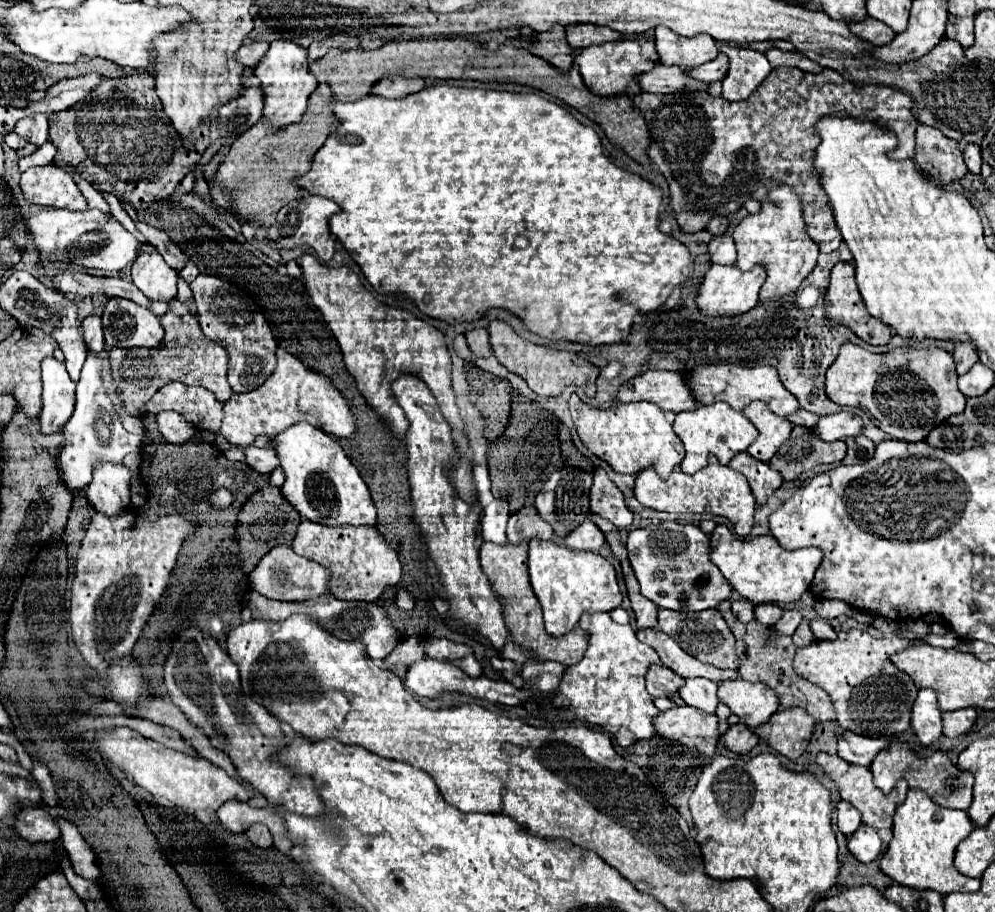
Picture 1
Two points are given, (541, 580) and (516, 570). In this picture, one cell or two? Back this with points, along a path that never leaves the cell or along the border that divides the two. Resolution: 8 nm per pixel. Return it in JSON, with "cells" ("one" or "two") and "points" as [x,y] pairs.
{"cells":"two","points":[[529,540],[527,568],[531,588],[534,595],[538,598],[539,606],[541,606],[543,611],[544,627],[550,634]]}

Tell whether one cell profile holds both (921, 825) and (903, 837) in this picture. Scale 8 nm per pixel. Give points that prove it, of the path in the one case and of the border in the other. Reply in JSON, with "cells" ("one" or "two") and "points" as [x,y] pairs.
{"cells":"one","points":[[913,835]]}

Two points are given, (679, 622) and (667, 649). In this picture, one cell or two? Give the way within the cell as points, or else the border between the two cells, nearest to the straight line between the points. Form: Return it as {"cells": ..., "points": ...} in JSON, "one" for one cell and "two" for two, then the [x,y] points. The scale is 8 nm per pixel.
{"cells":"two","points":[[657,628],[666,633],[666,635],[669,635],[686,653],[695,657],[698,661],[714,665],[718,669],[738,670]]}

